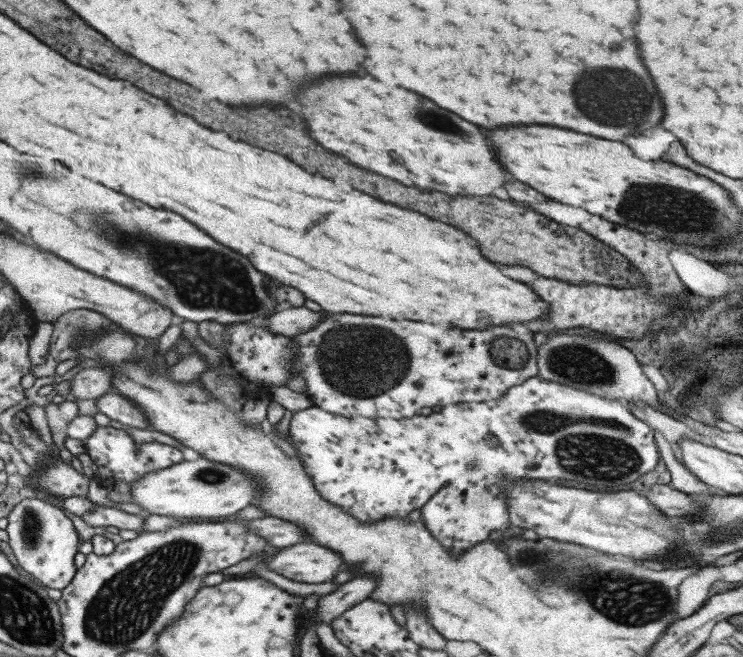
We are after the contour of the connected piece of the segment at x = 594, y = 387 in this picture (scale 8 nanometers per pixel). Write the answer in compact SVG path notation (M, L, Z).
M559 332L547 336L545 344L537 348L537 376L547 382L557 382L575 390L595 394L599 398L611 398L623 404L635 404L643 400L655 410L665 410L657 400L653 384L643 376L641 364L633 358L629 350L617 344L617 340L605 340L595 336L581 336L577 332Z

